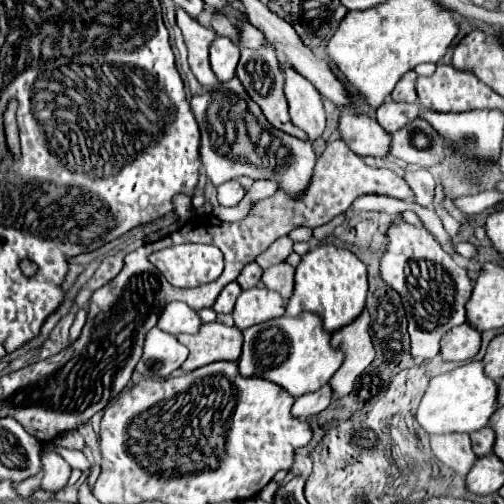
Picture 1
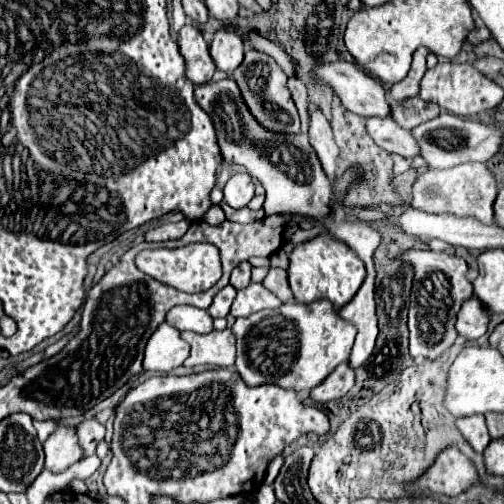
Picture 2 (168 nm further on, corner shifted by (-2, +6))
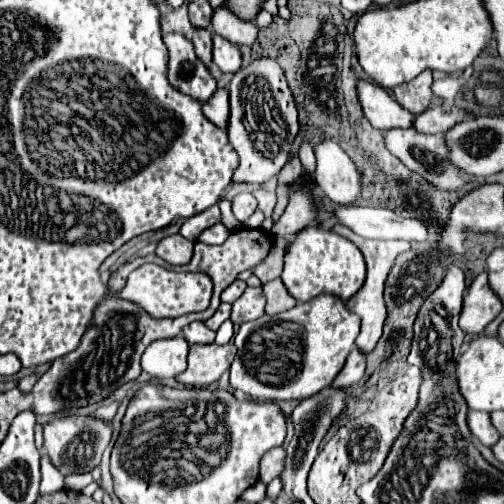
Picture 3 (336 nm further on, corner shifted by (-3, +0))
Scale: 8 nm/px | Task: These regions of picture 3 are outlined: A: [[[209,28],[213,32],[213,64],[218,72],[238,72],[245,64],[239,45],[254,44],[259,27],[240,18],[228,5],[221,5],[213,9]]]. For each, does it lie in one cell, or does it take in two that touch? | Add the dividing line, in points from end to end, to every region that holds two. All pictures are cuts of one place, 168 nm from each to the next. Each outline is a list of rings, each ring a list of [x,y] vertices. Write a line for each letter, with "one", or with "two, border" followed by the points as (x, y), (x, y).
A: two, border (213, 33), (218, 33), (225, 39), (238, 45)

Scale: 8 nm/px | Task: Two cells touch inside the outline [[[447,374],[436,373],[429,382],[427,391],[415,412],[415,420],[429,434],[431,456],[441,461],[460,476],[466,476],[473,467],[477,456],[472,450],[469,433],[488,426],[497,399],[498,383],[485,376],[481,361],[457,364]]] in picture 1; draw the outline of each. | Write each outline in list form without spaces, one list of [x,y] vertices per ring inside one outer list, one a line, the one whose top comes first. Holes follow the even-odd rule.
[[[468,361],[457,364],[447,374],[436,373],[429,382],[427,391],[415,412],[415,420],[429,436],[471,433],[488,426],[497,399],[498,383],[485,376],[481,361]]]
[[[469,433],[441,434],[430,437],[431,456],[460,476],[466,476],[477,456],[472,450]]]

